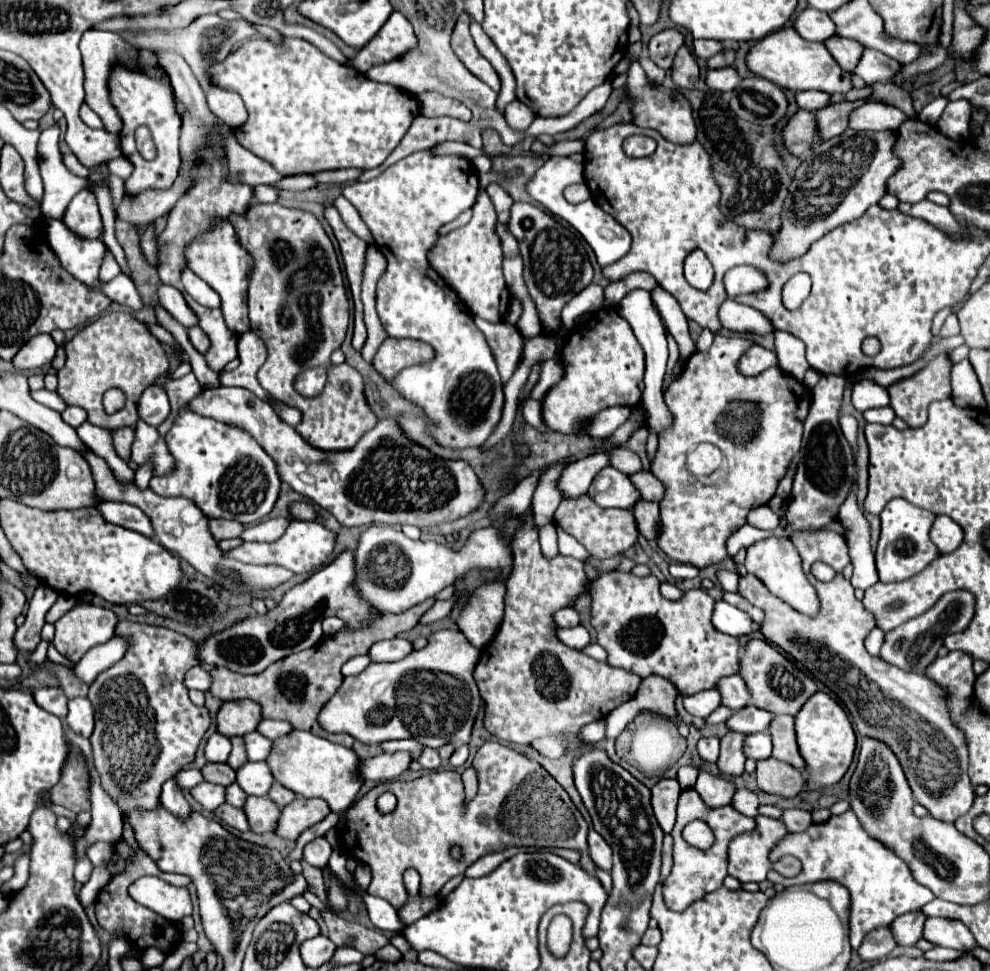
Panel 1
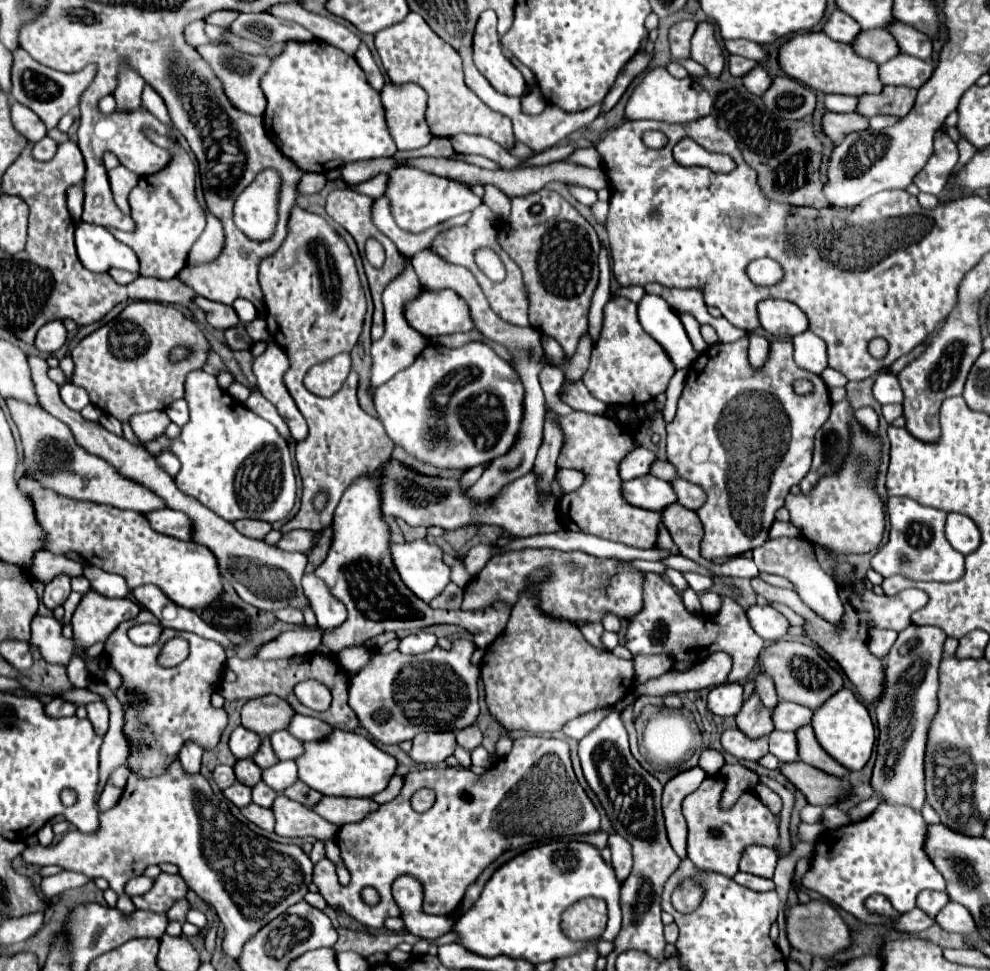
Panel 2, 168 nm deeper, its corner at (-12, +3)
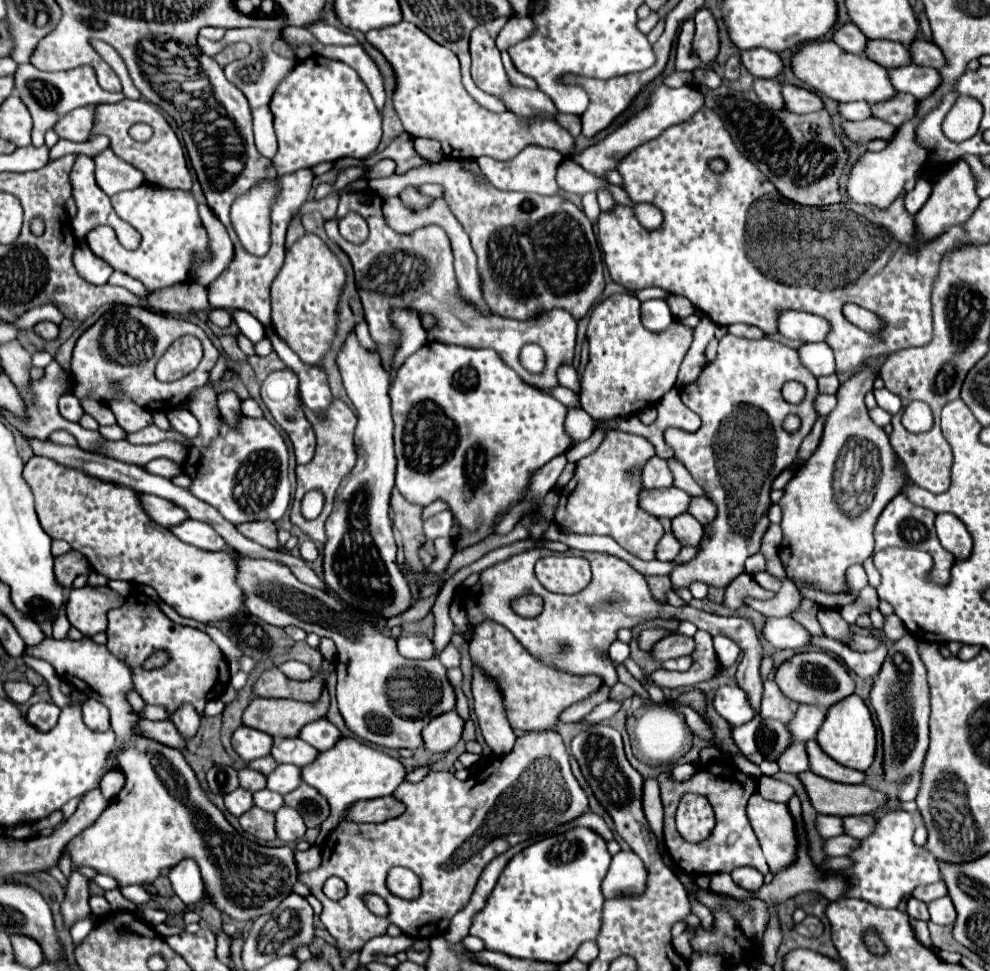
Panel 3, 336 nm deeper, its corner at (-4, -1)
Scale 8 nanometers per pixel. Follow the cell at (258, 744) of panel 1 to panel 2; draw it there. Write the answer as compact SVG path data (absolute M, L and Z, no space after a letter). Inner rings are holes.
M276 731L270 735L270 741L272 741L272 747L274 747L274 753L278 755L278 759L296 759L304 753L304 741L292 737L290 733L286 731Z

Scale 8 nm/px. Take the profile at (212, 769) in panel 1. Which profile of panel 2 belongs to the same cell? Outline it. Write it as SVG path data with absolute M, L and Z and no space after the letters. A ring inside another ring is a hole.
M240 759L234 765L234 771L236 771L236 779L248 787L262 781L262 769L252 759Z

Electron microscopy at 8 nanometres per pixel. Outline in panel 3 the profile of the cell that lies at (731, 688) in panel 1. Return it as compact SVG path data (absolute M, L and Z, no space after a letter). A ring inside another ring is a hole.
M764 681L764 695L762 695L762 711L760 715L764 719L778 719L778 721L790 721L792 713L796 713L798 703L788 701L778 685L774 681Z

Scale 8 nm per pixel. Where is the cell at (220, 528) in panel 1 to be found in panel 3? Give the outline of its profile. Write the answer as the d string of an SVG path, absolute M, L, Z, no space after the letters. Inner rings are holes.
M272 521L242 523L242 525L236 525L236 529L238 529L244 537L248 537L248 539L252 539L252 541L260 543L260 545L262 545L262 547L266 547L266 549L278 549L276 527L274 527L274 523L272 523Z

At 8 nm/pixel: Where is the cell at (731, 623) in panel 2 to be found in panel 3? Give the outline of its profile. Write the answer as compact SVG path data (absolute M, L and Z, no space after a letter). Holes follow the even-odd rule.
M664 627L644 629L644 631L640 631L640 635L638 635L638 647L640 647L642 651L650 651L656 641L660 641L662 637L668 637L668 635L672 635L672 633L670 633L668 629L664 629Z

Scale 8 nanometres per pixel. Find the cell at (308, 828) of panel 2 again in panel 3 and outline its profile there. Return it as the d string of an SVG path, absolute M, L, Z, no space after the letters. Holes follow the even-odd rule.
M280 807L276 811L276 837L280 841L298 841L306 833L306 825L300 813L292 807Z

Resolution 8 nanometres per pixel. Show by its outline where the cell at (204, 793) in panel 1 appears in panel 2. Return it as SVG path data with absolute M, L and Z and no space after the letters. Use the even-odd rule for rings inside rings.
M234 783L232 787L224 789L224 797L230 799L236 807L246 807L252 801L252 789L240 783Z

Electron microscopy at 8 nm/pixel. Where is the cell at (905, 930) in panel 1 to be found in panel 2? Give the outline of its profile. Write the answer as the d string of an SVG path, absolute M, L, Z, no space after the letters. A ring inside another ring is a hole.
M924 891L924 893L920 893L918 895L918 907L922 909L922 911L926 911L930 917L936 917L936 913L946 905L950 901L950 897L948 897L948 893L946 891L940 891L940 893L936 893L936 891Z

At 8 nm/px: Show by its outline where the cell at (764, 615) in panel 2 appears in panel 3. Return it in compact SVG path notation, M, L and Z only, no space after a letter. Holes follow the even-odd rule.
M768 617L762 627L762 639L776 649L800 649L810 643L810 633L790 617Z

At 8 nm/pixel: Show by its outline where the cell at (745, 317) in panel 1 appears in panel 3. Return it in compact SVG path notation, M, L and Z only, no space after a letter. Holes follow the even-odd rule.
M780 311L778 313L778 333L786 339L798 339L802 343L808 341L824 341L828 333L828 323L822 317L800 313L800 311Z

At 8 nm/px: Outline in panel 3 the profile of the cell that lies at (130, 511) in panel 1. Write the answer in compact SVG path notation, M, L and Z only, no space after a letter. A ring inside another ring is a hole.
M186 519L178 525L172 525L168 527L180 541L188 543L188 545L194 545L198 549L206 549L206 551L222 551L226 541L210 527L210 525L204 525L202 521L192 521L192 519Z

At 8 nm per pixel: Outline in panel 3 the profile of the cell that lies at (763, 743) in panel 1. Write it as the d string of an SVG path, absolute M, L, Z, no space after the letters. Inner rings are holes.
M792 743L780 757L778 767L784 773L802 773L808 769L808 755L804 749L804 743Z

